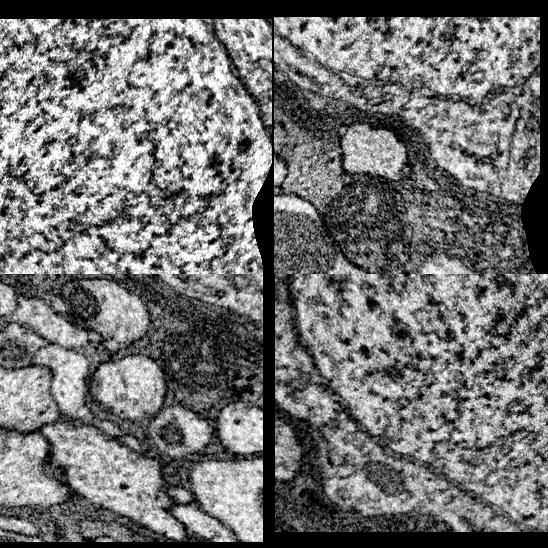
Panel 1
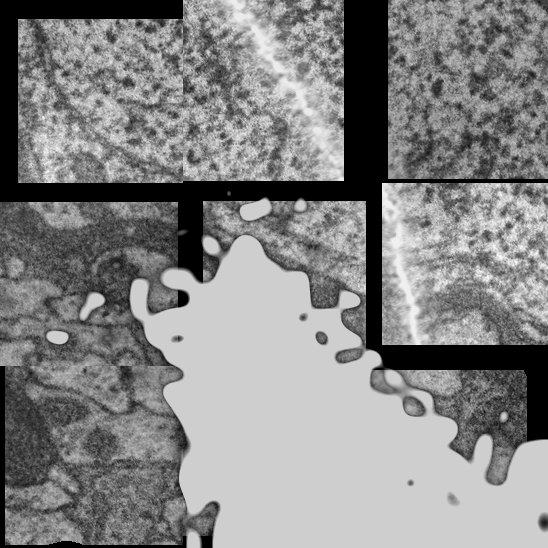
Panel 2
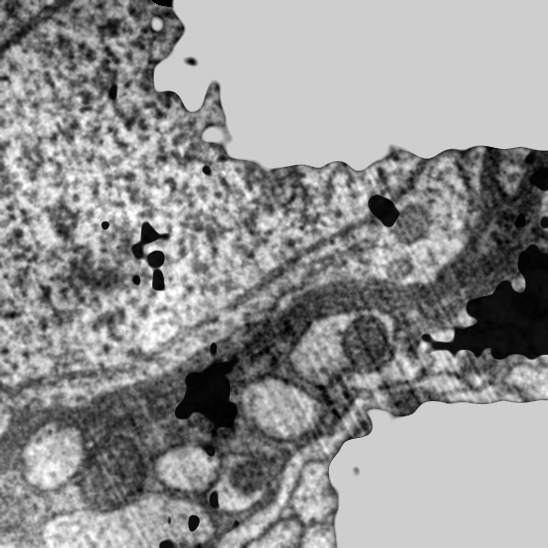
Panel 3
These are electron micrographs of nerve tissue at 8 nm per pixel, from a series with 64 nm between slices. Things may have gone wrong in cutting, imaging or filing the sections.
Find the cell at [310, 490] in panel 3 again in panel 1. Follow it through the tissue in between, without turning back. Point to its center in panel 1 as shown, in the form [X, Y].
[70, 372]

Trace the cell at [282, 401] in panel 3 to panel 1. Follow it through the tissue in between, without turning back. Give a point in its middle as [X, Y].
[131, 388]

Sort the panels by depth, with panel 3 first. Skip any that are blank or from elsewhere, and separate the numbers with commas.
3, 2, 1

